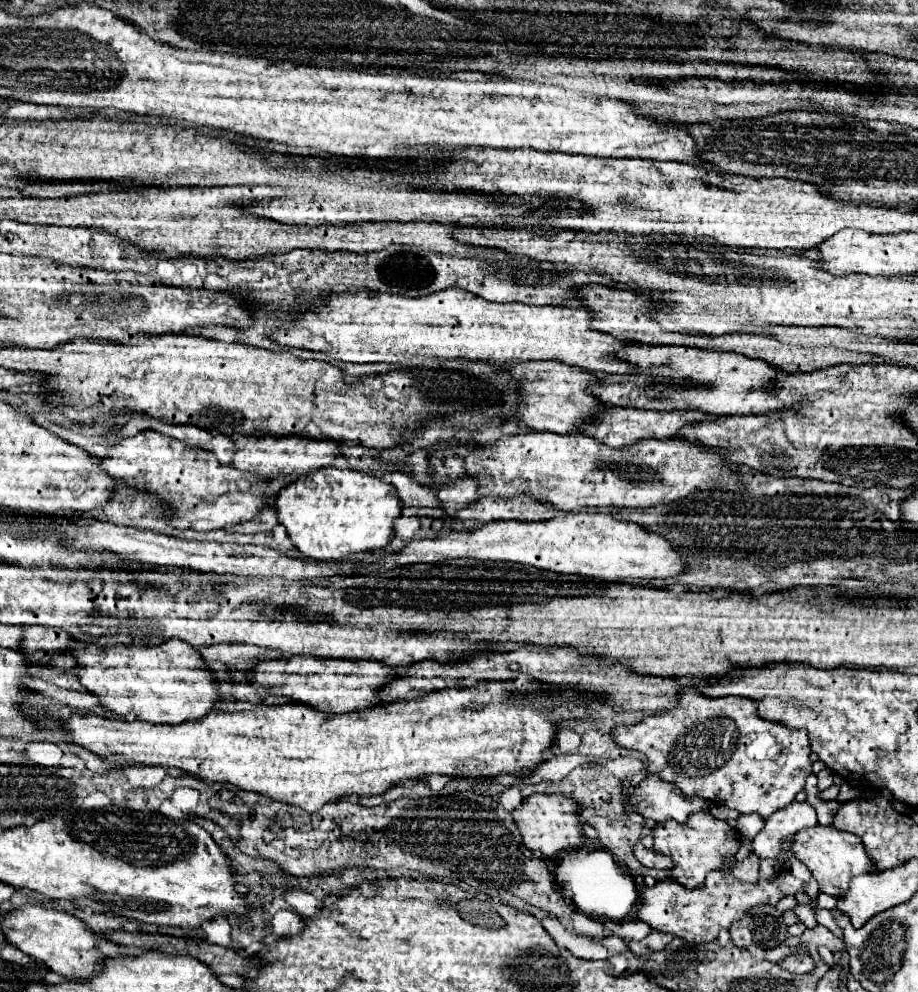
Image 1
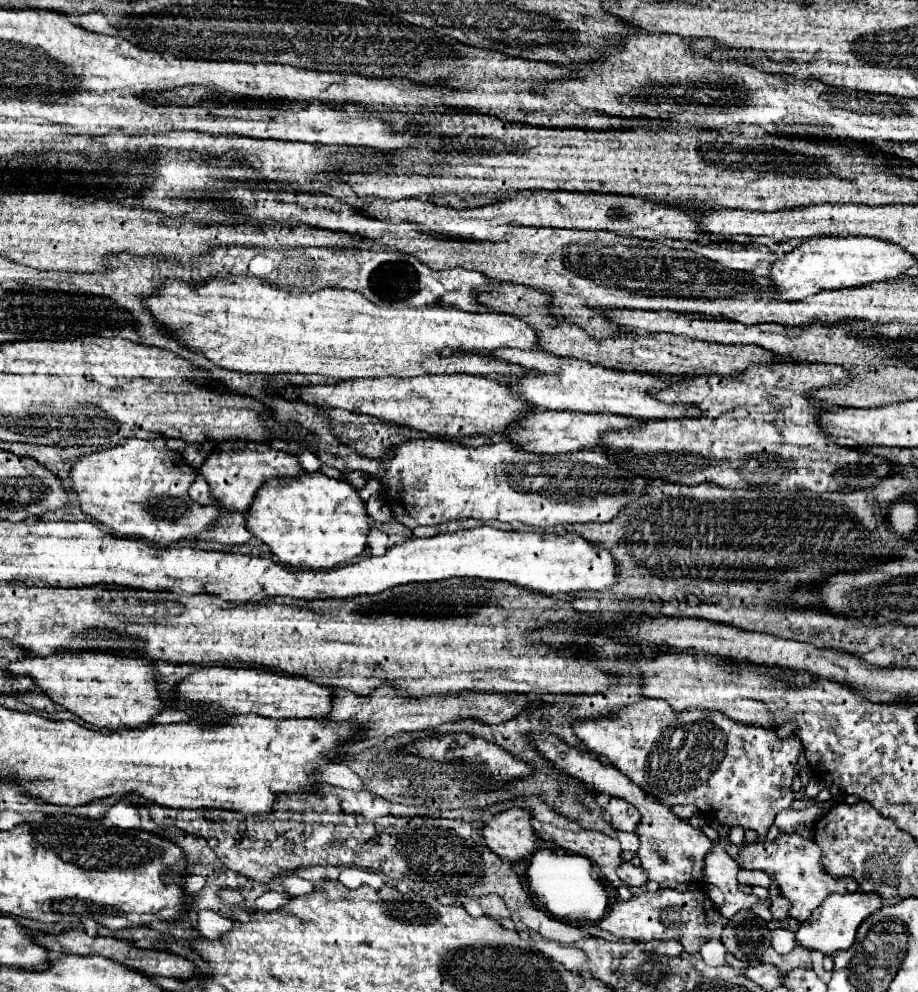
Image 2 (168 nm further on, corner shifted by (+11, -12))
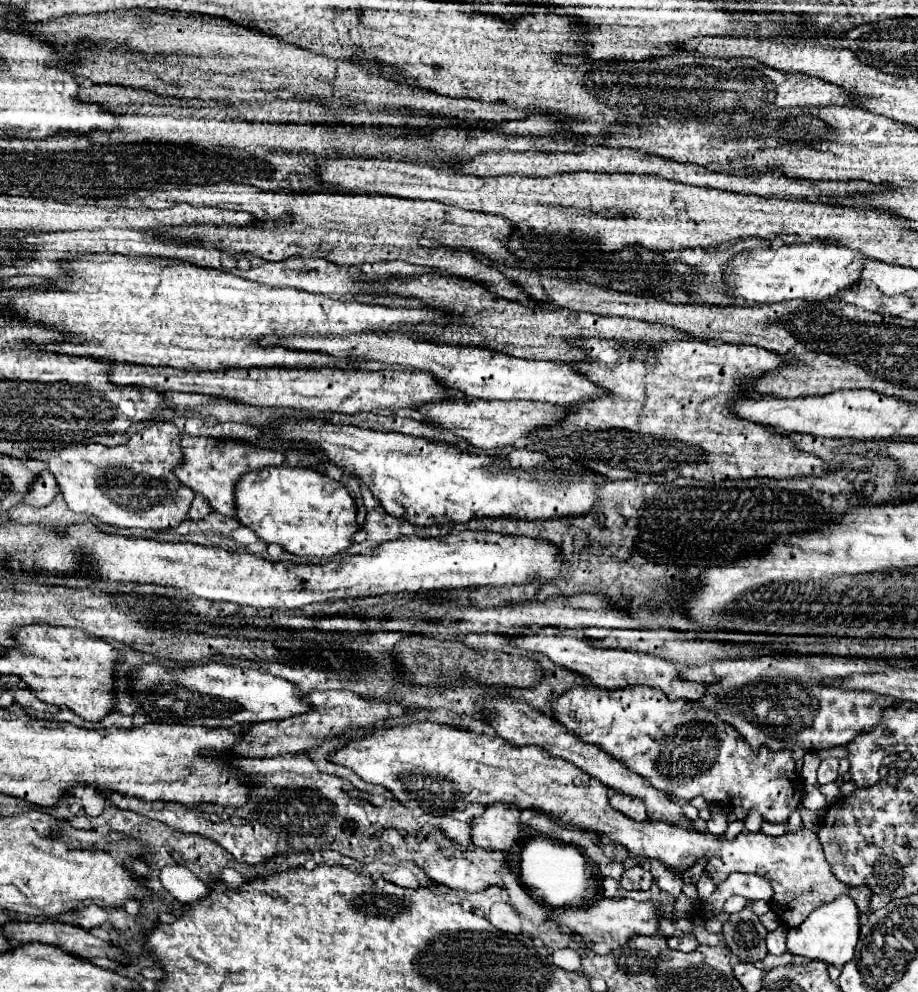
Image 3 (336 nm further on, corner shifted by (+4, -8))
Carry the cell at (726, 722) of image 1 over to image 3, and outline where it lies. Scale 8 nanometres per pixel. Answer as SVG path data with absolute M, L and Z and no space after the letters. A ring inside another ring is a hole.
M572 687L552 703L552 715L560 723L564 723L566 729L576 733L584 743L594 743L602 749L608 749L608 753L622 761L630 771L642 775L652 787L666 795L688 801L694 797L704 797L708 803L714 803L726 811L758 811L768 823L786 823L790 813L796 811L802 801L802 795L796 793L798 777L794 771L792 751L770 751L768 747L760 747L760 751L754 753L748 741L744 741L744 737L740 737L740 733L732 729L732 725L724 725L724 721L720 721L716 713L692 705L692 701L688 699L668 701L660 689Z

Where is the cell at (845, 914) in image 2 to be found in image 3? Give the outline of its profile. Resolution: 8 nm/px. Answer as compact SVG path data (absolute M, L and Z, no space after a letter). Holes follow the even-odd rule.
M840 895L832 903L816 909L812 915L808 915L802 925L792 927L788 933L786 947L794 955L820 959L820 961L840 967L854 957L854 949L858 943L858 929L860 929L860 911L858 911L856 903L848 895Z

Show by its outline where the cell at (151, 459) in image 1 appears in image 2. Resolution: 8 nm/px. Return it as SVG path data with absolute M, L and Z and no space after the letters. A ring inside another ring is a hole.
M127 439L123 445L117 445L107 451L93 451L85 453L79 459L73 461L69 477L71 477L71 489L79 495L79 507L85 515L93 517L95 521L103 523L109 529L119 531L121 535L129 535L135 539L143 539L153 545L173 545L181 539L191 539L193 535L199 535L203 531L209 531L215 523L215 519L223 513L219 503L213 503L209 507L201 507L191 501L187 489L196 478L196 469L188 465L183 456L171 451L165 445L165 439Z

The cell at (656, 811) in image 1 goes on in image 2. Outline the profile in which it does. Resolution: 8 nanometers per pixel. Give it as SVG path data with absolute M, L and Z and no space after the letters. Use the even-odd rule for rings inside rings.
M611 799L607 805L605 805L605 811L611 815L611 825L617 829L617 831L635 831L641 815L639 811L629 805L625 799Z

